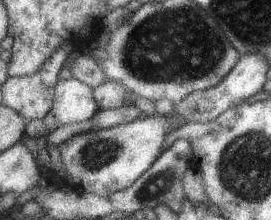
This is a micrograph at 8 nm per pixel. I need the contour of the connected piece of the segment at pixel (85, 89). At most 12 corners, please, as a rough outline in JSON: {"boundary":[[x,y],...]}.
{"boundary":[[79,78],[60,81],[57,125],[93,120],[102,109],[95,88]]}

